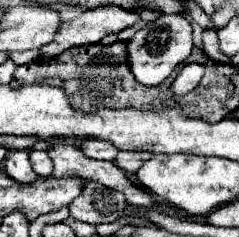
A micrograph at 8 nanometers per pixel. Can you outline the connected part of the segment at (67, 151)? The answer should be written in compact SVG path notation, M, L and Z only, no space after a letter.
M55 143L53 149L49 151L51 161L53 161L53 177L79 177L83 181L97 181L109 189L121 191L131 205L139 207L151 207L153 197L149 191L141 189L135 185L125 171L121 171L117 165L111 161L95 161L83 157L81 149L75 145L65 145L65 143Z

